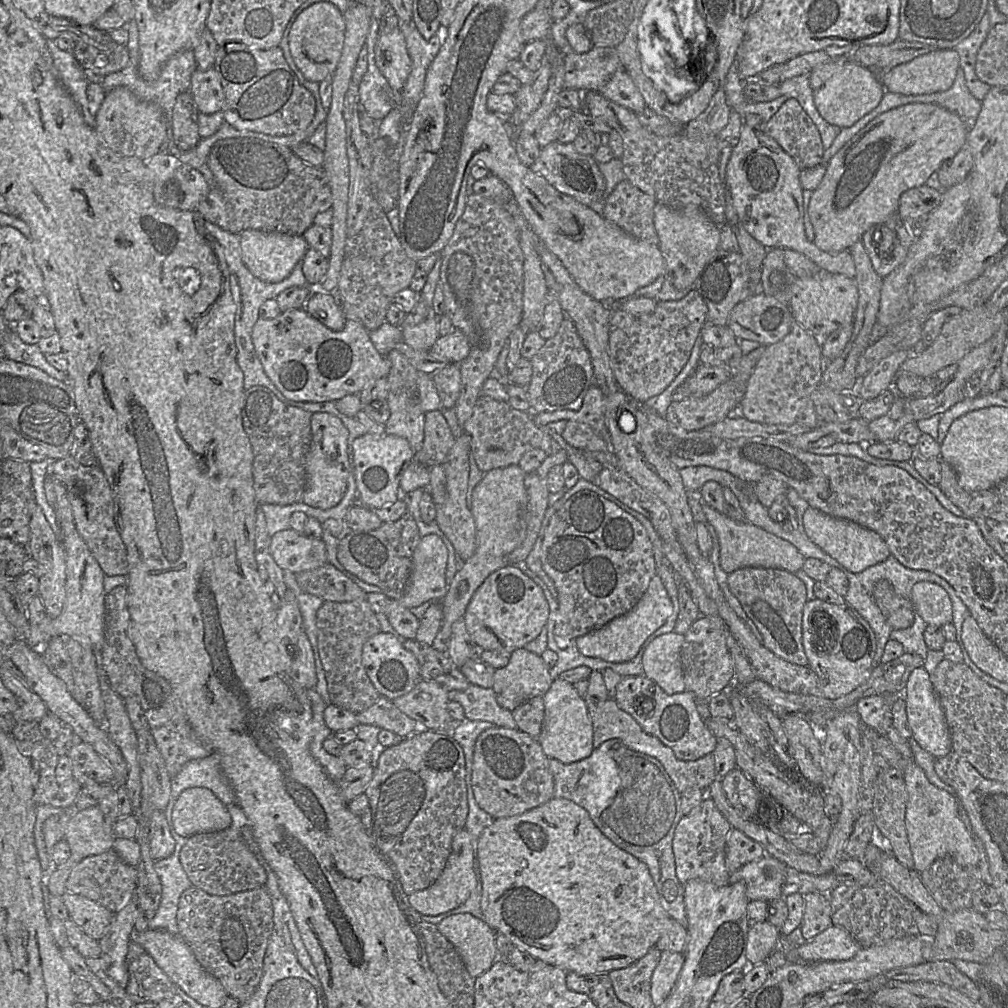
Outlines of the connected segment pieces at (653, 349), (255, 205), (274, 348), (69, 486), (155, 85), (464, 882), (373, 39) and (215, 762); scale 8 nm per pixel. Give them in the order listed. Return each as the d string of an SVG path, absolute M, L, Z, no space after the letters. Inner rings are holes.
M691 289L688 292L688 294L680 300L657 301L656 304L657 305L653 312L636 317L631 325L624 328L611 327L609 338L608 338L610 365L611 365L613 374L615 376L615 379L618 385L632 399L641 403L646 403L651 397L657 396L660 393L662 393L671 384L671 382L676 378L676 376L681 372L683 367L688 362L692 353L692 349L695 345L695 342L697 338L699 337L701 330L707 321L707 311L708 311L707 305L704 302L702 296L695 289Z
M241 131L241 136L218 140L211 147L207 166L244 230L302 236L318 214L332 208L324 168L306 164L292 148L274 142L273 136Z
M304 308L283 311L280 316L274 319L264 319L260 317L253 327L252 340L266 375L285 397L298 402L336 402L344 396L359 394L372 381L387 376L391 368L391 362L388 360L387 356L381 354L372 343L369 331L363 326L362 323L347 316L343 330L333 331L312 317L307 311L304 310Z
M70 454L55 460L51 472L66 487L75 527L106 576L128 574L127 550L119 534L114 517L114 503L110 485L99 465L84 466Z
M133 19L129 21L130 22L127 22L123 26L126 30L128 30L128 42L126 44L129 51L128 65L121 71L107 75L102 80L102 86L106 93L116 87L123 86L133 92L139 99L158 104L169 119L170 125L170 114L174 108L177 96L190 90L191 77L197 68L194 50L185 50L174 55L163 65L161 72L155 81L146 82L138 74L139 34L137 23Z
M462 829L453 837L451 852L441 875L428 888L409 895L408 902L422 915L436 916L463 904L472 894L476 884L475 856L471 835L466 829Z
M373 19L368 30L365 45L367 46L367 71L359 83L359 95L362 112L380 122L394 108L399 107L401 93L394 93L375 62L379 19Z
M217 755L187 762L176 776L171 778L171 797L177 799L190 788L207 788L224 804L237 805L234 791L222 773Z

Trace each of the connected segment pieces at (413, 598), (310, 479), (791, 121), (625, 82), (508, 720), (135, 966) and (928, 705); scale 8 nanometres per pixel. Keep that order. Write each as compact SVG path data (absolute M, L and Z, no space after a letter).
M436 534L420 538L413 556L412 569L403 596L398 600L411 609L428 601L441 601L446 595L448 550Z
M318 412L311 417L312 442L306 459L307 483L302 503L320 509L335 507L344 498L349 477L349 431L335 415Z
M788 98L766 122L764 133L773 138L800 169L822 163L821 135L798 100Z
M624 68L617 71L599 93L634 113L639 113L646 108L643 96Z
M470 684L465 690L449 691L448 700L460 703L468 720L490 722L499 727L517 729L513 713L499 706L492 688Z
M133 940L128 946L127 971L129 979L125 990L134 1003L158 1003L176 996L177 985L148 952Z
M922 666L914 669L901 697L905 701L906 715L912 739L934 758L952 752L952 742L943 707L930 681L930 673Z

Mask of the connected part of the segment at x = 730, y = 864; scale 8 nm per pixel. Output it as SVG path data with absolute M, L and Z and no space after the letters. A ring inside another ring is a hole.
M732 828L726 839L726 867L734 873L745 864L766 855L764 848L738 829Z

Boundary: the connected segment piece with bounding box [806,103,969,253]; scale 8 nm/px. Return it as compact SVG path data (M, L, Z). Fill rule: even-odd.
M911 103L873 119L831 158L821 183L810 197L806 215L814 229L816 246L828 253L848 250L868 229L884 224L898 212L899 199L905 191L925 185L933 172L966 146L968 131L957 114L936 104Z

